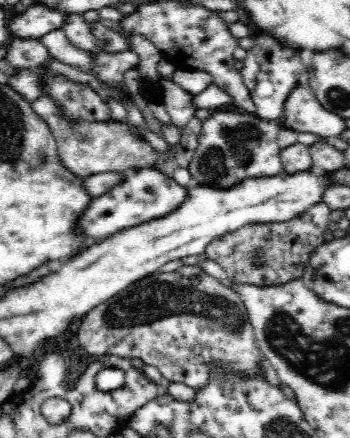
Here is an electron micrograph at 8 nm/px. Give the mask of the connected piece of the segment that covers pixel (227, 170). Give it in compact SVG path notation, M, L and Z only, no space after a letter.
M217 111L203 121L199 145L189 163L189 173L197 185L211 189L233 189L249 177L277 177L285 173L281 149L277 145L279 127L275 121L265 121L243 111Z

